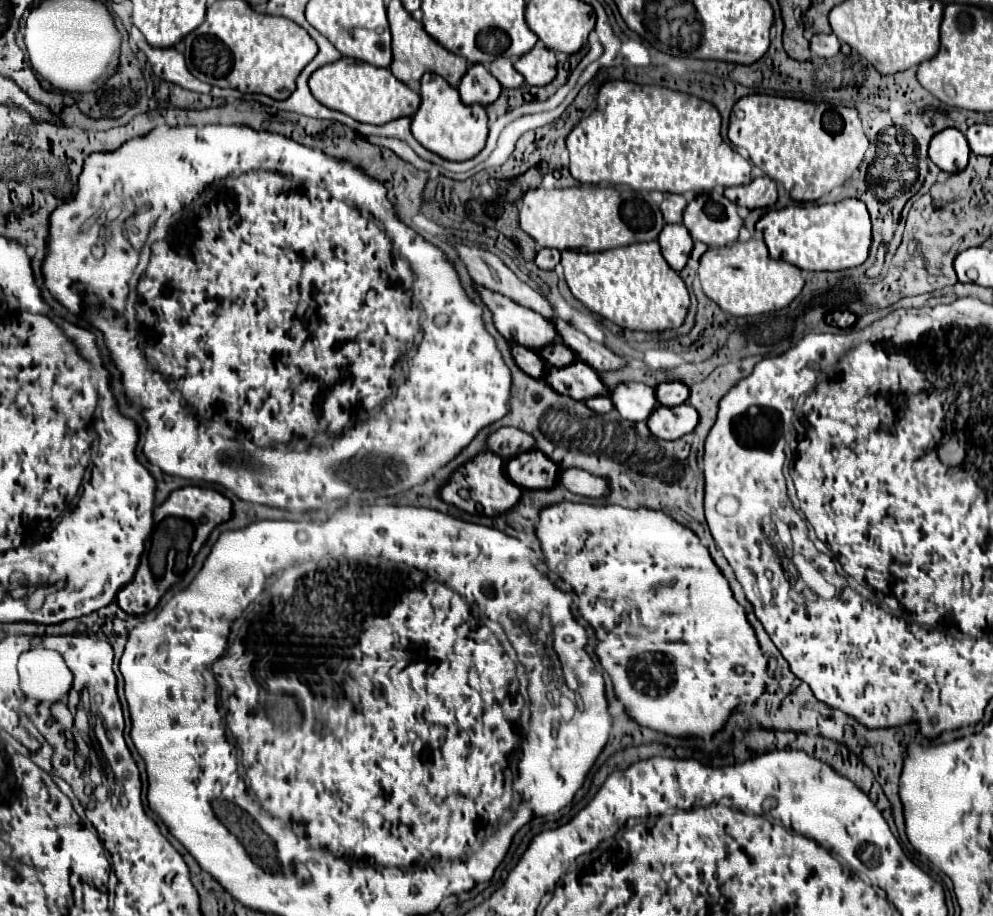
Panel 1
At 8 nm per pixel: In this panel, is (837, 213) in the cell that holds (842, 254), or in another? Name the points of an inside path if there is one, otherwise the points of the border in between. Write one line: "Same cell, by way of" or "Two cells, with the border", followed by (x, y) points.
Same cell, by way of (835, 252)

